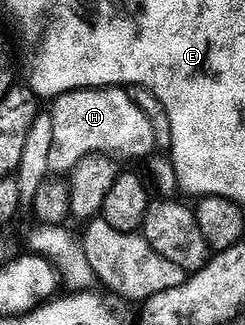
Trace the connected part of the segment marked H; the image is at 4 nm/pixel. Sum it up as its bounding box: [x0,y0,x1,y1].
[49,88,158,174]

